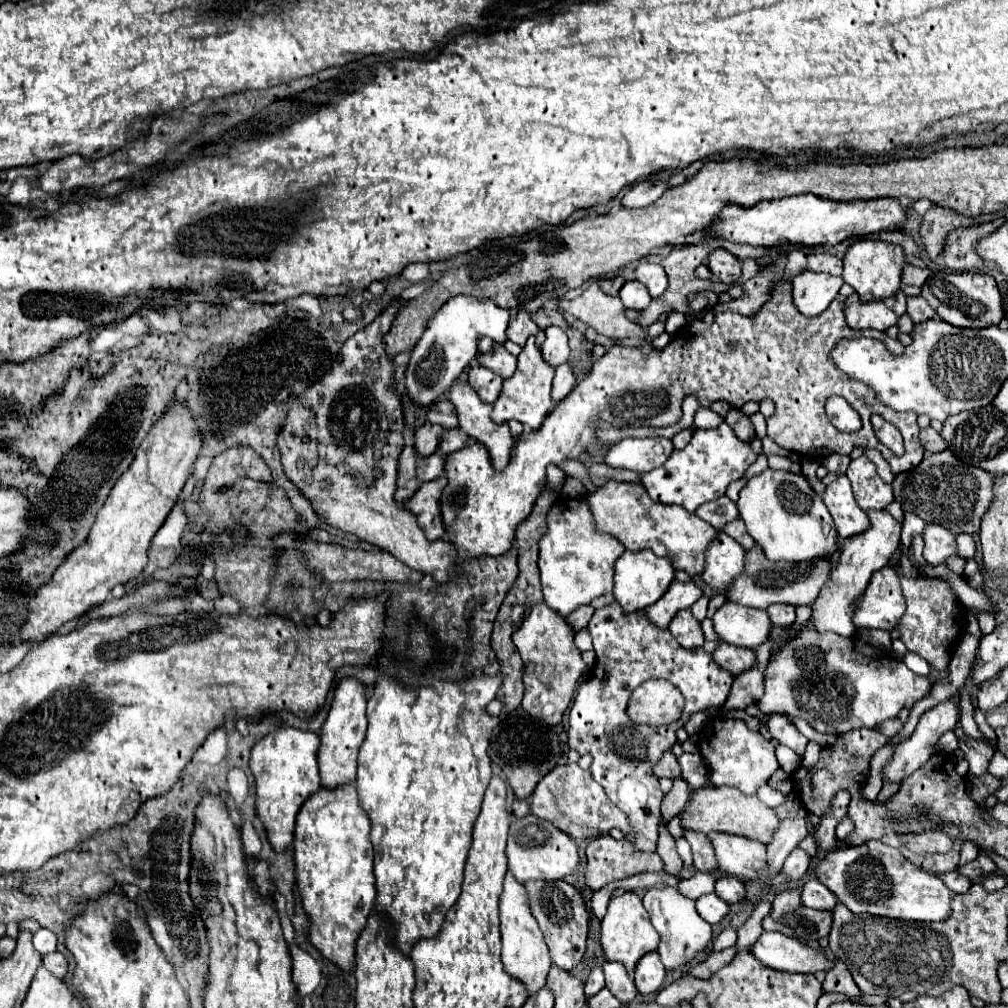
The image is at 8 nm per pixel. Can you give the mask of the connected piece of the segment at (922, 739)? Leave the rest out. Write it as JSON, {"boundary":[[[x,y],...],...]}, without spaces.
{"boundary":[[[946,700],[946,702],[938,704],[936,708],[924,712],[924,714],[920,716],[920,722],[918,722],[914,734],[910,736],[910,740],[898,744],[898,746],[894,748],[892,758],[890,758],[888,764],[882,768],[882,782],[886,782],[886,784],[902,784],[914,770],[918,770],[920,766],[924,766],[924,762],[928,762],[928,758],[934,754],[934,746],[936,746],[938,738],[940,738],[944,732],[954,730],[956,722],[958,722],[958,710],[956,710],[956,704],[950,702],[950,700]]]}

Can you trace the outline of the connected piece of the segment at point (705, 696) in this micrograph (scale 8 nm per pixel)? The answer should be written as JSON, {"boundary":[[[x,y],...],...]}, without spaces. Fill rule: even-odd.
{"boundary":[[[612,602],[612,604],[596,610],[590,624],[588,624],[588,632],[592,634],[592,640],[594,640],[596,664],[592,666],[588,680],[584,680],[578,686],[574,706],[568,714],[570,716],[568,718],[568,724],[570,724],[568,726],[568,746],[572,750],[576,750],[578,754],[592,756],[592,764],[590,764],[592,778],[604,788],[610,802],[614,802],[616,808],[620,808],[624,814],[628,814],[628,820],[632,822],[632,830],[638,832],[636,836],[630,838],[630,842],[634,842],[634,850],[636,852],[656,852],[660,804],[662,804],[664,792],[660,790],[658,778],[652,774],[652,770],[654,770],[656,762],[662,758],[662,754],[666,750],[672,750],[672,746],[676,744],[676,730],[682,728],[694,712],[704,712],[710,706],[724,706],[728,692],[730,692],[730,686],[734,682],[734,676],[730,672],[722,670],[712,660],[712,656],[706,654],[702,648],[692,648],[692,650],[680,648],[680,644],[672,638],[670,630],[662,630],[662,628],[650,624],[644,610],[624,614],[618,602]],[[650,678],[666,678],[678,690],[682,690],[682,694],[686,698],[686,708],[684,708],[684,714],[678,722],[668,724],[668,726],[644,726],[644,724],[636,726],[628,718],[626,706],[628,706],[628,698],[630,698],[632,690]]]}

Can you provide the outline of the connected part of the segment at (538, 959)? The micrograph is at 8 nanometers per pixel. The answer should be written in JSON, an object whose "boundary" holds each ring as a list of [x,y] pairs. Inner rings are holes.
{"boundary":[[[510,872],[504,878],[504,892],[500,896],[500,932],[502,932],[504,972],[510,974],[512,978],[520,980],[526,986],[528,996],[536,994],[546,984],[546,976],[548,976],[552,962],[550,962],[550,954],[544,944],[542,932],[538,930],[538,922],[530,914],[526,888],[516,878],[512,878]]]}

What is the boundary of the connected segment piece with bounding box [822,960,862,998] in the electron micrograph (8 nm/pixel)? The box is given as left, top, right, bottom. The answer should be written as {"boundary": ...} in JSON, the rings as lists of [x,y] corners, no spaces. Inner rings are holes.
{"boundary":[[[836,960],[836,966],[826,972],[826,980],[822,986],[824,986],[824,992],[838,992],[838,994],[844,994],[848,998],[862,996],[860,988],[852,980],[852,974],[848,974],[848,968],[840,960]]]}

